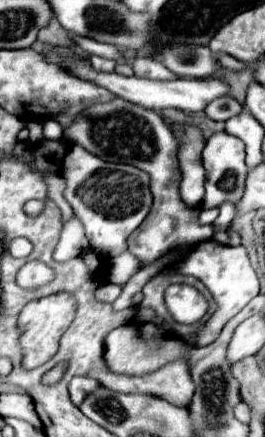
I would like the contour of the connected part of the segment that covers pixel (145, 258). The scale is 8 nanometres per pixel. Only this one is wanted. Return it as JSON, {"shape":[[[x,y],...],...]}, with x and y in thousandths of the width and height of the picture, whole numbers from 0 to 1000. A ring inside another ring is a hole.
{"shape":[[[460,227],[355,240],[325,249],[279,277],[279,286],[249,295],[242,318],[264,332],[309,332],[325,346],[385,359],[392,368],[460,368],[566,400],[566,437],[581,446],[574,483],[558,487],[551,506],[483,542],[483,574],[513,584],[536,606],[589,597],[657,565],[725,565],[747,551],[777,551],[800,542],[800,519],[747,510],[762,478],[702,469],[679,451],[687,400],[672,382],[672,323],[589,254]]]}

